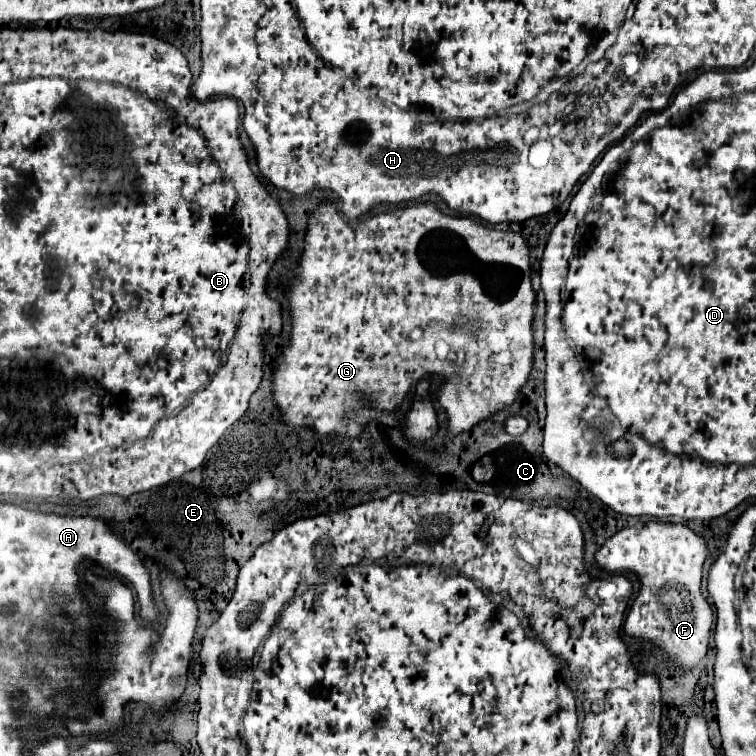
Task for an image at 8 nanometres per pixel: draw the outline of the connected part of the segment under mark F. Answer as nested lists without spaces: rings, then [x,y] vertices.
[[[636,523],[632,527],[626,527],[612,535],[594,555],[596,565],[600,565],[606,571],[632,571],[638,575],[640,581],[640,595],[634,599],[624,631],[628,637],[640,639],[644,643],[650,643],[652,647],[658,647],[670,661],[674,661],[682,669],[694,669],[708,653],[710,643],[710,629],[714,623],[714,609],[708,603],[708,599],[702,595],[702,567],[708,557],[708,545],[702,537],[698,537],[692,529],[684,525],[674,523]]]

